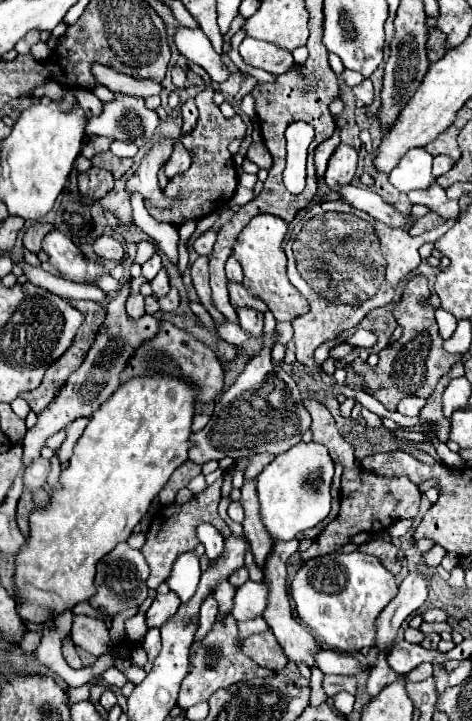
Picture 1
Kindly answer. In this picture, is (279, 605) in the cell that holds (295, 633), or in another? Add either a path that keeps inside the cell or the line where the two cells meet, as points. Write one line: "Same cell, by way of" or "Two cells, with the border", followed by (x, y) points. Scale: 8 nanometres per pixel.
Same cell, by way of (282, 622)

